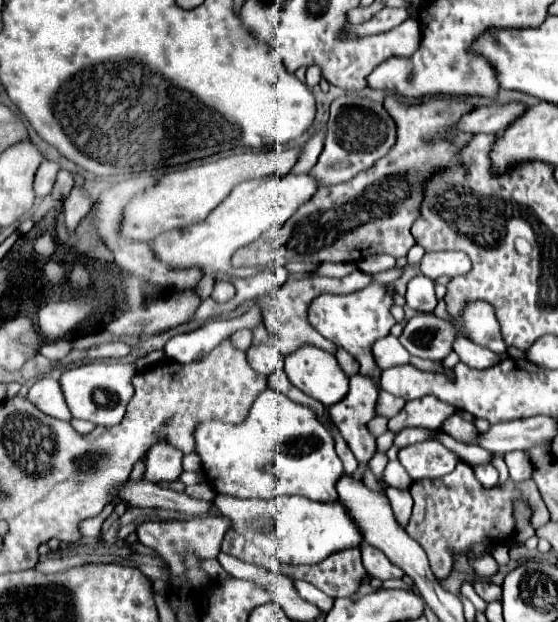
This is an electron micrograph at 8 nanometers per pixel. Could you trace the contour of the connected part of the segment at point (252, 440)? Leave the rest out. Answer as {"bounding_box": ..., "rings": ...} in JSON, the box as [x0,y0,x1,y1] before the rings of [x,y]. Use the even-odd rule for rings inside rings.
{"bounding_box":[195,387,343,501],"rings":[[[267,387],[253,403],[247,419],[241,423],[241,425],[227,425],[227,423],[221,423],[221,421],[205,421],[203,425],[197,425],[197,431],[195,431],[195,451],[197,455],[201,457],[201,465],[203,465],[203,473],[205,473],[205,479],[207,483],[221,495],[231,495],[231,497],[239,497],[239,499],[271,499],[271,497],[279,497],[279,495],[303,495],[311,501],[337,501],[337,491],[335,491],[335,481],[337,477],[343,473],[343,463],[341,459],[337,457],[335,453],[335,443],[333,443],[333,437],[331,433],[317,421],[315,413],[305,407],[305,405],[299,405],[299,403],[293,403],[287,395]]]}

